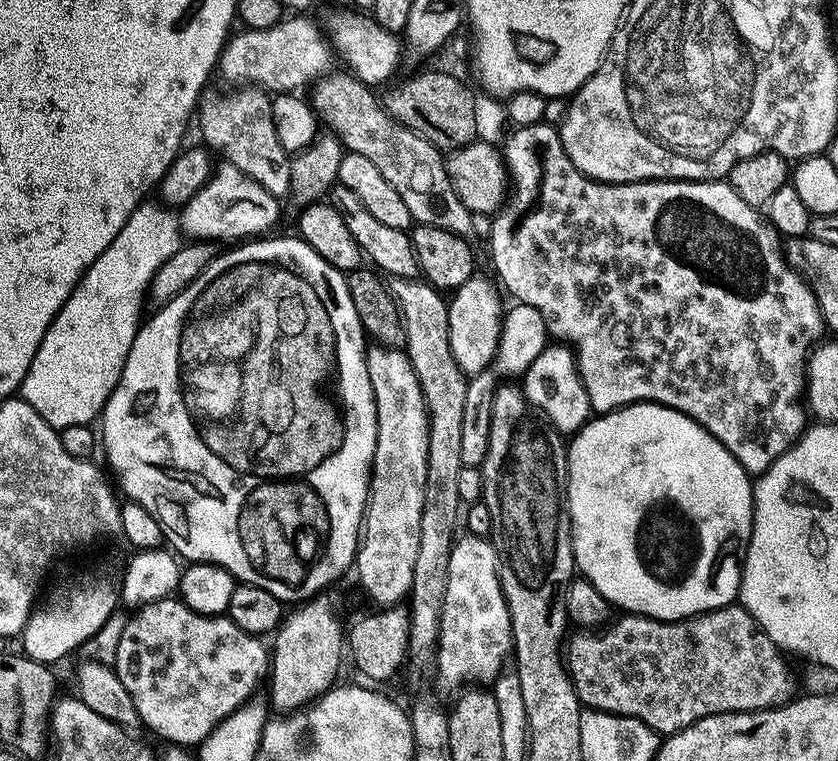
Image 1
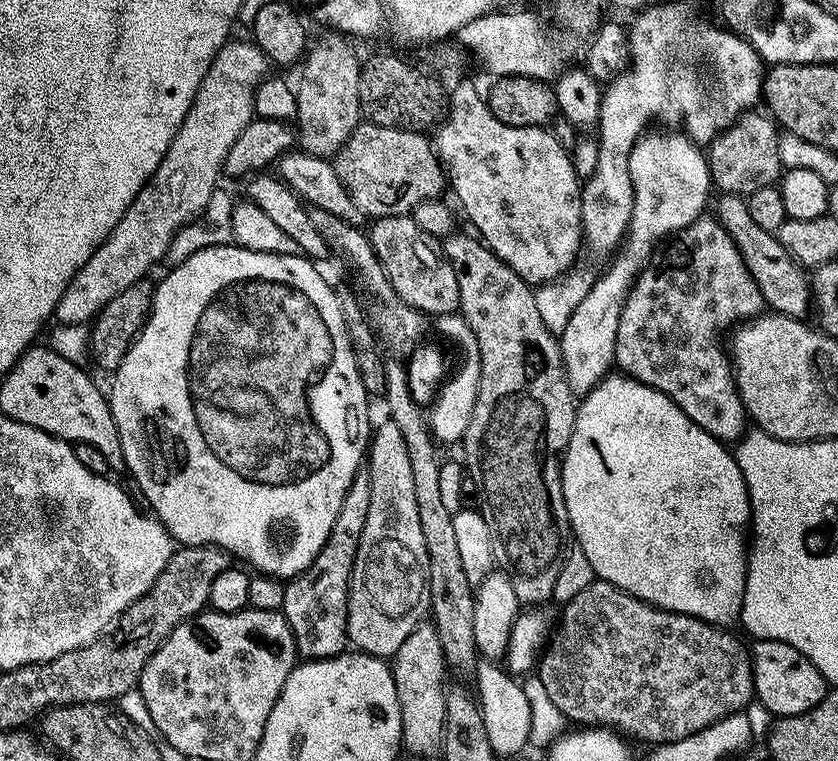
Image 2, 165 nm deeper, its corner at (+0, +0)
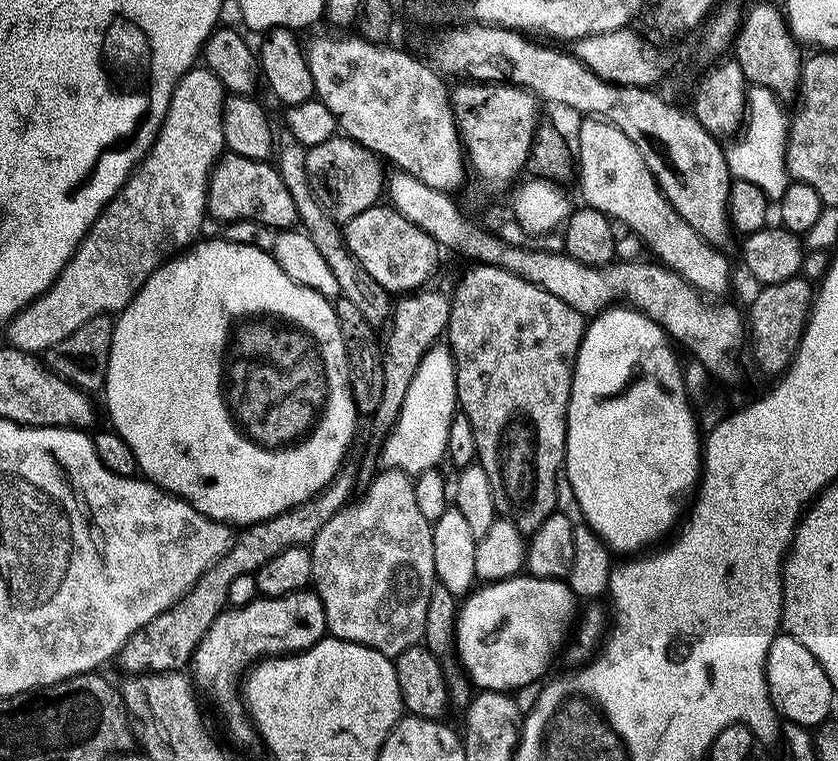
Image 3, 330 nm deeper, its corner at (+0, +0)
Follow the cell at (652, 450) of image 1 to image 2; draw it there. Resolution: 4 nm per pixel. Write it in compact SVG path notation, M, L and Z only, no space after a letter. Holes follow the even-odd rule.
M608 374L587 393L579 401L576 410L576 421L574 422L574 430L570 434L570 442L562 453L562 467L560 470L560 485L564 491L564 505L568 511L567 523L570 525L570 532L576 535L575 543L584 551L586 558L590 558L590 566L596 571L597 577L606 582L610 582L614 586L618 586L622 590L626 590L630 594L634 594L639 600L644 600L647 604L653 604L655 608L664 608L668 612L681 612L687 616L696 616L699 620L705 620L707 624L718 624L721 626L735 625L740 619L740 607L744 601L744 587L746 586L746 578L748 577L748 550L749 545L746 543L746 533L750 528L752 518L752 503L748 500L748 484L744 480L744 475L739 466L736 465L736 457L731 451L728 452L723 443L716 437L709 434L706 430L702 430L688 415L676 405L665 392L660 392L657 388L651 388L649 384L643 384L641 380L635 380L631 376L623 374Z

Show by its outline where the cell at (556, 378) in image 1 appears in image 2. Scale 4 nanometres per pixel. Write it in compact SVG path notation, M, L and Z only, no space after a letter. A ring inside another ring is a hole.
M649 131L632 147L628 165L634 190L634 206L628 231L612 258L615 258L612 265L605 267L597 275L590 294L582 298L578 310L570 314L566 330L559 333L560 353L573 393L591 392L613 367L618 318L622 314L622 306L628 291L632 289L632 283L649 263L648 255L652 252L656 236L662 236L666 232L674 234L696 220L705 211L708 191L713 191L712 172L708 168L708 158L701 145L694 143L692 137L683 131L668 131L672 132Z

